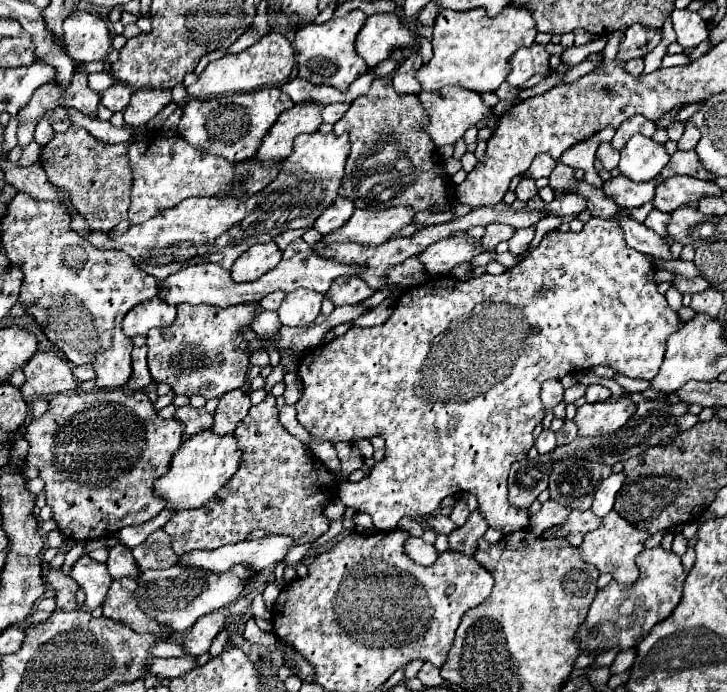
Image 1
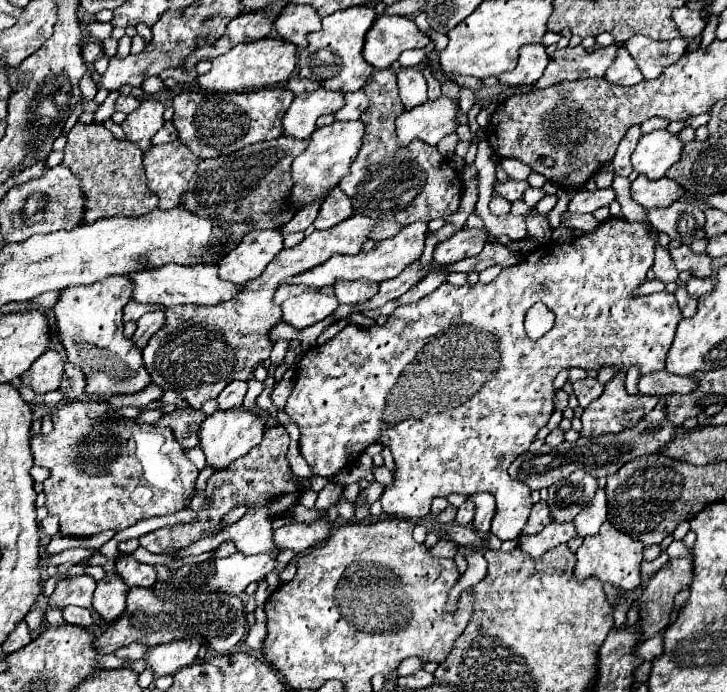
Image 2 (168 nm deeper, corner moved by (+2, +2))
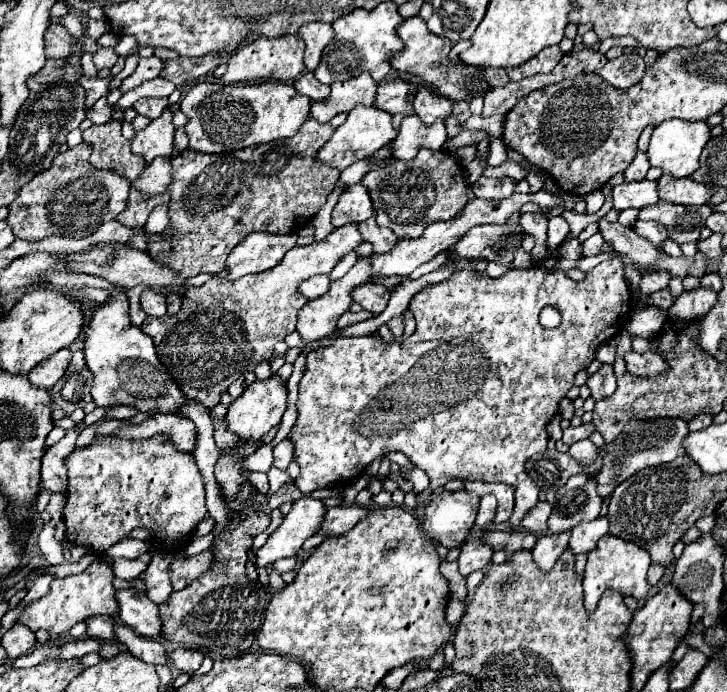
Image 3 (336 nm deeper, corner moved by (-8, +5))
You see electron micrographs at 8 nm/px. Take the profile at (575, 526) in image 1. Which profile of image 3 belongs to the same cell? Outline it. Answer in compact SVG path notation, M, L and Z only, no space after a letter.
M562 532L562 534L544 534L538 538L534 550L532 550L532 558L534 562L542 568L542 570L550 570L556 562L556 558L560 556L560 552L568 546L570 540L570 532Z

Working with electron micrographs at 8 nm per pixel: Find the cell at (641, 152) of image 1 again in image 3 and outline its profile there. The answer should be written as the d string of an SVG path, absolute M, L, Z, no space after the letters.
M666 120L654 128L648 146L650 166L662 168L672 178L686 178L698 168L698 158L704 144L710 140L710 126L706 122L688 122L688 120Z

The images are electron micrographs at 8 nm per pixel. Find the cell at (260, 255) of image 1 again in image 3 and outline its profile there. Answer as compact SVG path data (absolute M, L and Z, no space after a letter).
M252 232L240 242L228 256L226 268L218 272L220 278L238 280L246 274L256 274L274 268L288 248L294 248L298 234L270 234L270 232Z

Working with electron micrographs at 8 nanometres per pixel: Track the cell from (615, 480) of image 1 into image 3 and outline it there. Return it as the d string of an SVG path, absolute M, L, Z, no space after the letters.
M600 516L592 522L580 522L572 528L572 536L570 536L570 548L574 550L574 554L580 552L590 552L592 548L596 548L598 540L608 532L610 522L608 516Z

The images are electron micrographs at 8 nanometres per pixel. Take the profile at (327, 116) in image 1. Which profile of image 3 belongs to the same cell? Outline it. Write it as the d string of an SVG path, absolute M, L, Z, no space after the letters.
M406 80L382 82L382 84L378 84L374 108L390 112L390 114L398 114L398 112L402 112L404 116L414 114L414 108L406 98L408 98L408 94L416 94L416 90L418 90L418 86L410 84Z

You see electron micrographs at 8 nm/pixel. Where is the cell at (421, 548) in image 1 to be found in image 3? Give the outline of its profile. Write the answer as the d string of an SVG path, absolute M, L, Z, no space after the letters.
M466 540L462 546L460 546L460 558L458 558L458 566L460 566L460 574L462 576L468 576L470 572L474 570L482 570L490 558L492 558L492 550L478 542L478 540Z

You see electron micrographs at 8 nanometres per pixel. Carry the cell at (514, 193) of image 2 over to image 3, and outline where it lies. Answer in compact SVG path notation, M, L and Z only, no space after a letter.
M480 176L474 184L472 184L472 192L476 198L484 198L484 200L502 200L514 194L516 188L516 180L504 176L504 178L486 178Z

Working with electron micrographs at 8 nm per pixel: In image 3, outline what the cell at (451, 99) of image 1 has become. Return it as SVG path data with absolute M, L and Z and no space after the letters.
M416 114L404 116L400 132L392 142L392 156L400 160L412 160L420 148L440 150L448 140L444 120L436 120L432 126L426 126Z

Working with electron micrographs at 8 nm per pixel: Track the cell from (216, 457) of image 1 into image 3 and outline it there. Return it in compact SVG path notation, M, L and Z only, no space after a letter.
M272 376L270 380L256 380L254 384L250 384L246 388L246 392L236 398L226 414L226 428L228 432L236 434L240 438L240 442L248 444L248 442L260 442L262 436L266 436L274 426L280 424L282 414L286 412L286 384Z

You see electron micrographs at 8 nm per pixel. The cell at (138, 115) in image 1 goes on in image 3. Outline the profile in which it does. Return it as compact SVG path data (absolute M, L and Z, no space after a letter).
M166 108L160 118L150 120L150 124L136 132L132 138L132 152L140 154L148 164L156 156L170 156L174 152L174 124L172 124L172 110Z

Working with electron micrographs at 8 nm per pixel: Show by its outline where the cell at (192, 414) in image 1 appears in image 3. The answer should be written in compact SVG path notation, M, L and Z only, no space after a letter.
M154 414L152 418L144 420L142 424L130 424L114 434L122 438L150 438L154 434L168 434L174 442L174 446L182 452L192 452L196 446L196 426L190 418L184 418L180 414Z

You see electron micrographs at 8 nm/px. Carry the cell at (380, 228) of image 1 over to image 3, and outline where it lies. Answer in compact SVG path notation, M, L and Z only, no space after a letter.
M346 224L334 228L326 240L294 246L286 252L284 260L268 272L242 276L238 280L214 276L184 294L182 308L176 316L148 316L142 324L142 332L152 336L160 362L168 368L184 396L202 402L206 408L214 408L220 404L220 396L232 380L244 372L252 372L260 362L268 362L274 346L296 330L296 314L306 304L306 298L296 292L298 284L316 274L330 274L330 270L362 242L358 224Z

